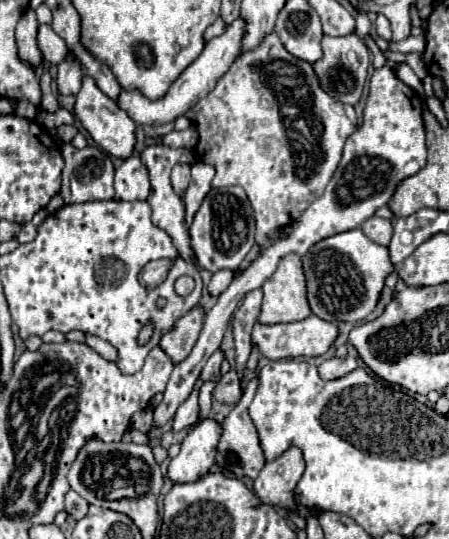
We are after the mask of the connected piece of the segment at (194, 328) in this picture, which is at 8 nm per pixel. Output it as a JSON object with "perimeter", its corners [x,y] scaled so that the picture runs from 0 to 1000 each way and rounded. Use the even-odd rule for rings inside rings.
{"perimeter":[[[439,564],[434,571],[425,571],[425,579],[390,594],[381,616],[367,616],[359,623],[354,642],[385,668],[385,675],[408,672],[425,657],[425,646],[434,642],[452,605],[452,590],[457,590],[457,575],[448,564]]]}

